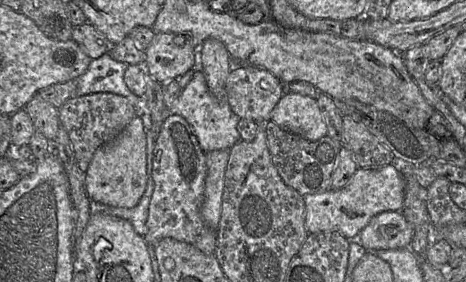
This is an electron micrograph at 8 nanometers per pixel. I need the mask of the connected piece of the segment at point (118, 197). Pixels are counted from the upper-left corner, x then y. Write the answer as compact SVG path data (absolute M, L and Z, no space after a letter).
M135 116L114 139L96 150L85 179L86 193L92 202L120 208L137 206L146 188L146 144L142 119Z

